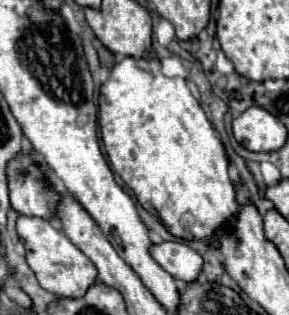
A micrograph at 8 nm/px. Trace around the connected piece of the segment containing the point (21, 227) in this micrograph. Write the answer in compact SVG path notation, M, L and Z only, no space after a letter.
M18 216L16 230L18 230L20 240L26 246L28 264L34 270L34 274L36 274L36 278L44 290L48 290L56 296L80 298L86 294L88 286L94 284L96 274L98 274L94 264L50 220Z

